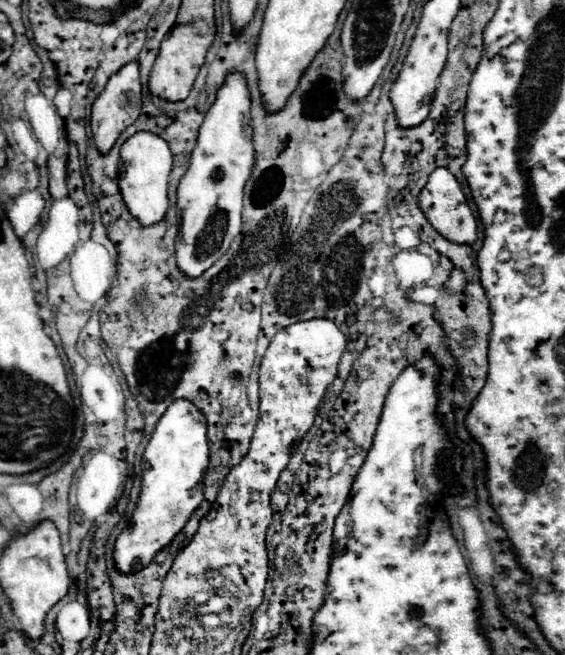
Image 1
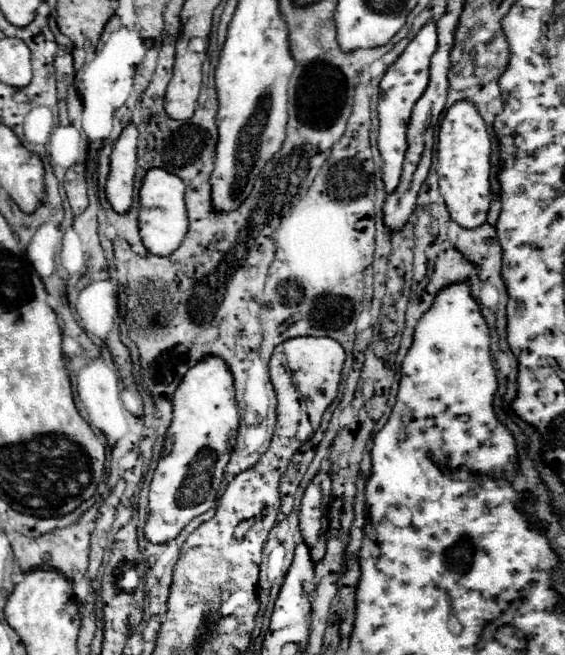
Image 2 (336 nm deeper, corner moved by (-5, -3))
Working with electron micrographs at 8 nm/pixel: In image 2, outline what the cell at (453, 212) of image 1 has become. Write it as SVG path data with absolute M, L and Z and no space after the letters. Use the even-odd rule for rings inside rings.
M469 101L453 103L441 121L437 143L437 175L441 195L445 197L451 219L465 229L475 229L485 223L491 203L491 137L477 107Z

